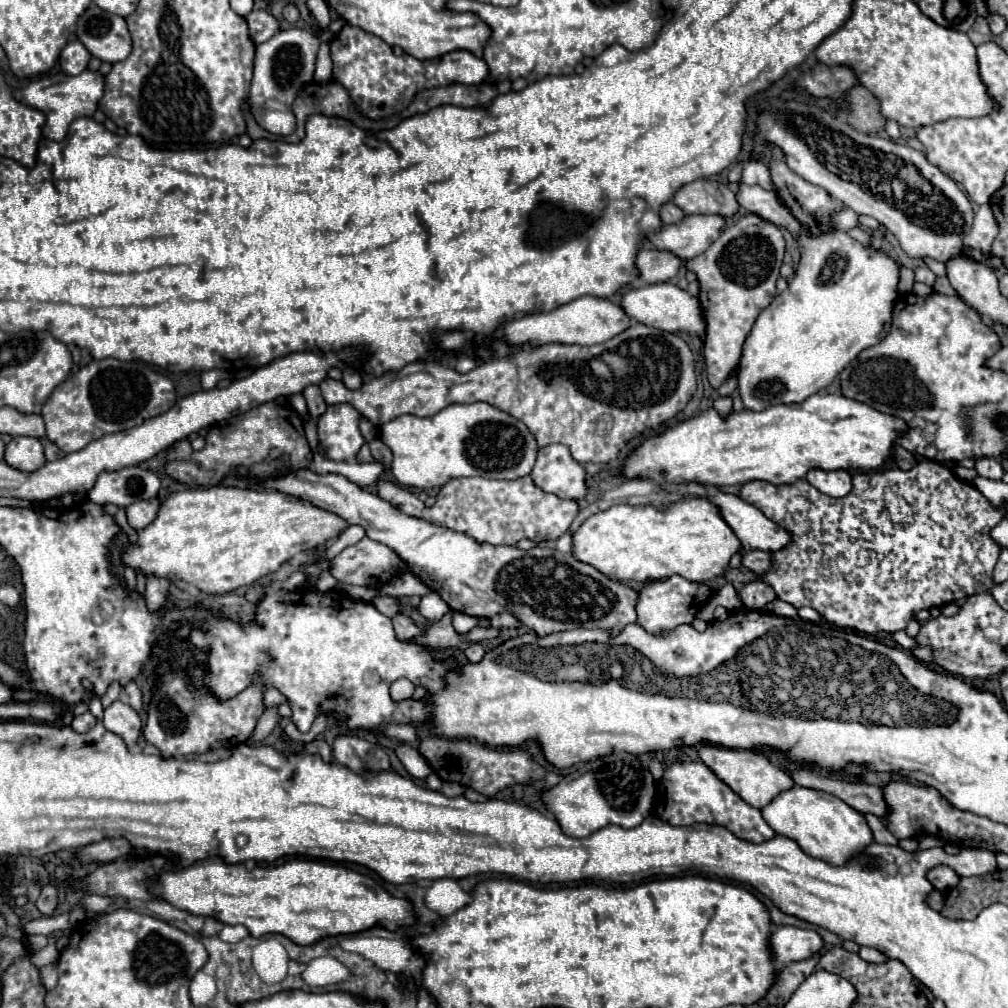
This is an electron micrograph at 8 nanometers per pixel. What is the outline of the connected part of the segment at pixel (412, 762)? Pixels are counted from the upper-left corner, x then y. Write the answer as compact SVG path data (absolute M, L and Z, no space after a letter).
M397 745L397 747L395 747L395 753L397 753L397 757L401 759L401 763L405 765L405 769L407 769L413 777L425 779L425 777L431 773L429 763L423 759L423 755L421 755L415 747L411 747L411 745Z

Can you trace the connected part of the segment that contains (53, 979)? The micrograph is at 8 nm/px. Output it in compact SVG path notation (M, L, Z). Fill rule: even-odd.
M57 965L41 967L41 969L39 969L39 975L41 975L41 985L43 985L47 991L57 985Z

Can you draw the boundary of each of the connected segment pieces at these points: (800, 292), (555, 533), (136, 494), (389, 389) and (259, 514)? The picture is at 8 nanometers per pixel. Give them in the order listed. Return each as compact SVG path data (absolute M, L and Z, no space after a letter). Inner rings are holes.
M741 183L737 201L749 213L763 217L775 225L787 227L799 245L801 259L795 271L795 277L789 281L787 291L779 293L773 303L757 317L745 345L743 355L737 367L739 395L745 409L763 411L771 405L783 403L801 403L813 393L825 389L833 379L867 347L877 345L891 327L893 301L897 297L899 283L899 265L881 251L867 249L859 241L851 239L843 231L831 231L825 235L809 235L809 231L789 213L789 209L779 201L775 191L767 191L759 185Z
M531 475L511 481L451 479L449 483L445 483L445 487L439 489L433 507L425 507L425 503L417 495L397 487L391 481L379 483L379 497L401 509L405 515L449 527L453 531L473 537L479 543L491 543L491 545L515 545L519 539L531 539L537 543L555 541L557 537L569 531L573 519L579 513L577 501L561 499L557 495L545 493L533 483Z
M125 467L121 471L101 473L87 497L97 505L113 503L117 507L127 507L137 501L153 499L159 487L161 481L155 473L141 467Z
M631 323L621 335L593 347L569 347L559 343L533 349L521 347L521 351L513 351L513 355L505 359L495 357L487 363L479 363L465 375L443 367L435 359L425 359L409 363L399 371L373 377L355 391L335 379L323 379L319 387L327 405L349 403L377 427L405 413L429 417L451 403L485 401L521 419L529 431L533 431L537 447L563 443L579 463L609 463L627 441L653 433L659 425L685 409L697 389L697 381L693 353L679 335ZM601 421L657 423L601 425Z
M207 487L171 493L161 501L157 519L143 531L137 531L137 543L127 543L121 563L143 575L155 575L169 581L185 581L203 593L227 593L243 585L255 583L259 577L277 571L285 561L301 551L325 545L331 537L347 527L345 519L329 511L317 511L309 501L279 491L253 491L241 487Z

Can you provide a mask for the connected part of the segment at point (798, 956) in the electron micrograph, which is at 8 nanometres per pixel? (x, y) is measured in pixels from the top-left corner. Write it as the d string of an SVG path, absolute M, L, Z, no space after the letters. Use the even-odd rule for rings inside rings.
M775 927L769 937L769 949L775 963L793 963L803 961L819 953L823 939L813 929L799 927Z

